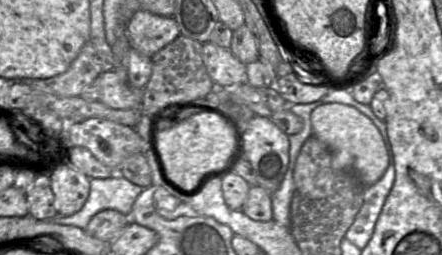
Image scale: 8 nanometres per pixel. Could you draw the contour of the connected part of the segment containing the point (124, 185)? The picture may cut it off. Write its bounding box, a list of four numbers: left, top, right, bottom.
[42,174,143,229]

